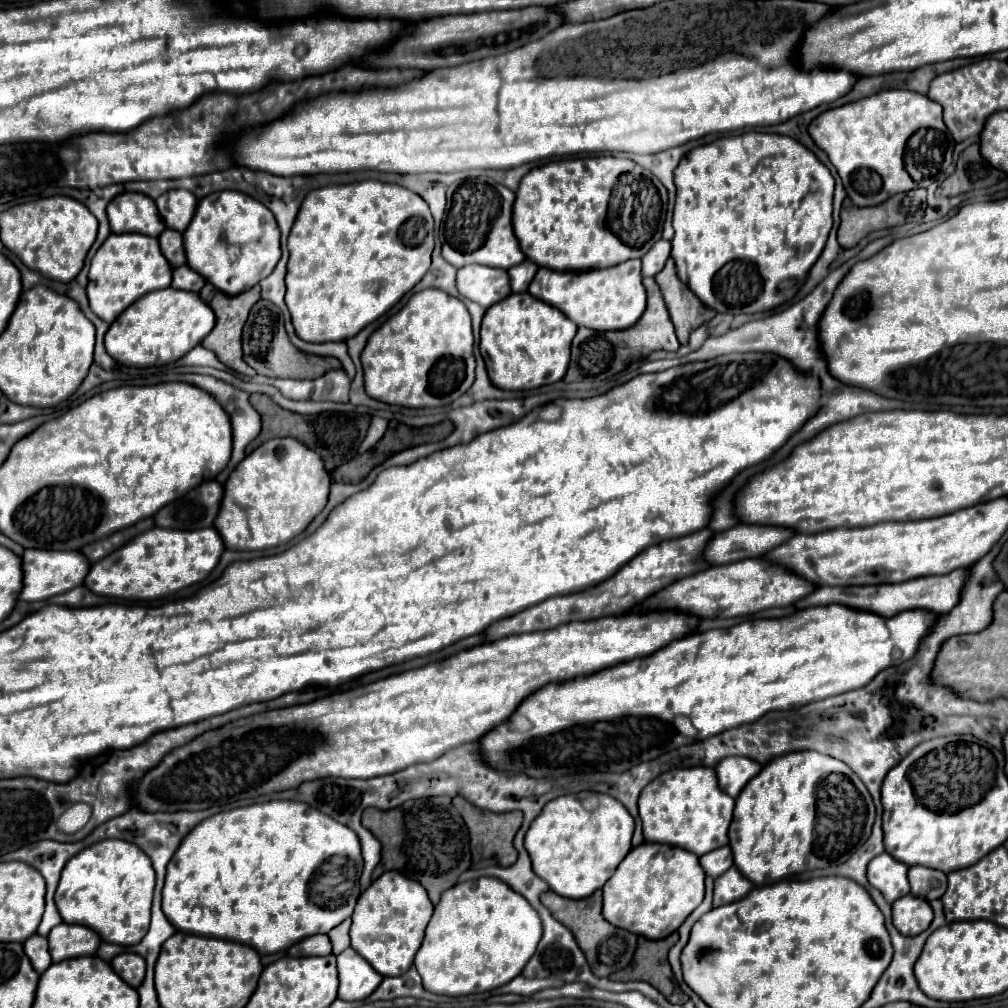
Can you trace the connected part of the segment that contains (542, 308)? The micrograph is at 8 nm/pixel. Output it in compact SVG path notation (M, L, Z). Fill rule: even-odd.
M510 294L490 306L482 320L480 354L486 362L488 376L502 390L532 390L558 382L570 362L570 344L578 326L558 308L536 300L532 294Z

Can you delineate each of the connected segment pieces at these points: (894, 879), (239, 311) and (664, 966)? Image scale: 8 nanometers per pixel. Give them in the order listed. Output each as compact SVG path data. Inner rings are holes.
M882 852L868 864L868 882L878 888L888 902L894 902L900 896L910 894L908 884L908 866L894 860L890 854Z
M206 284L206 286L200 290L200 296L202 296L204 302L208 302L208 306L210 306L210 308L214 310L214 314L216 314L216 328L204 338L202 346L208 348L208 350L212 350L212 352L218 356L218 360L220 360L222 364L226 364L228 368L232 368L232 370L236 370L236 372L240 372L240 374L254 376L256 372L242 360L242 344L240 344L240 338L242 338L242 328L244 328L244 324L246 324L248 312L250 312L250 308L256 304L256 300L260 298L260 286L254 286L254 288L250 288L250 290L246 290L246 292L238 294L238 296L228 296L228 294L220 292L218 288Z
M678 932L670 934L668 938L662 940L648 940L648 938L638 938L638 948L628 964L628 968L612 974L612 980L644 980L658 988L666 998L674 1004L684 1004L688 996L680 990L678 982L674 980L674 974L670 970L668 960L668 950L678 942Z

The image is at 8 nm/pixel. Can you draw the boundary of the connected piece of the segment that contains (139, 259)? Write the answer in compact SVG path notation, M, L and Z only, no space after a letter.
M110 234L92 258L88 274L88 300L90 310L104 322L116 320L116 316L128 308L140 296L162 290L172 282L172 268L164 260L158 240L144 234Z

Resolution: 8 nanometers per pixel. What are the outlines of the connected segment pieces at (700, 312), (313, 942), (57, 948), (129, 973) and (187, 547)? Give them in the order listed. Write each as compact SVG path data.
M668 258L664 270L656 274L656 282L662 290L670 320L676 328L676 336L678 336L680 344L684 346L684 344L688 344L690 332L696 330L698 326L706 324L714 316L714 312L710 308L706 308L686 284L680 282L680 278L676 276L672 258Z
M316 934L304 938L302 942L294 944L288 950L288 956L328 956L328 954L332 954L332 942L328 934Z
M58 924L48 934L52 962L76 956L94 956L100 946L100 936L82 924Z
M124 952L124 954L118 954L110 966L114 968L114 972L124 980L128 982L132 988L138 988L144 980L144 972L146 972L146 962L140 954L134 954L134 952Z
M152 528L136 536L118 548L104 560L92 564L84 586L100 596L122 598L122 600L158 600L176 594L182 588L188 588L196 582L202 582L218 566L224 552L222 536L216 528L202 530L168 530Z

